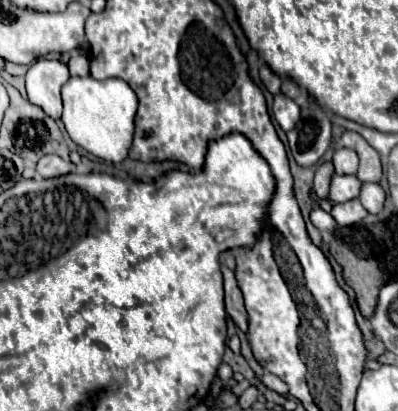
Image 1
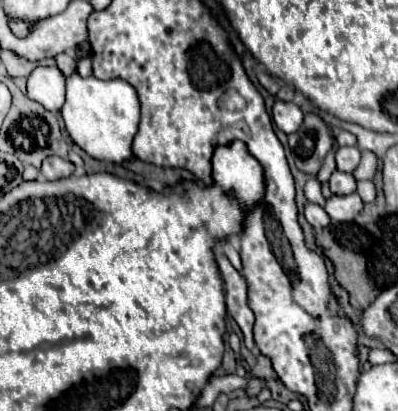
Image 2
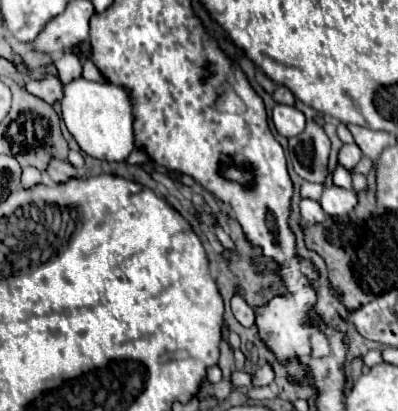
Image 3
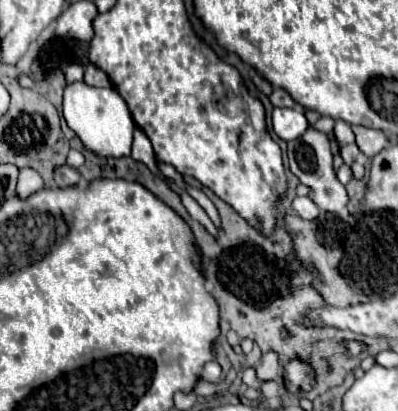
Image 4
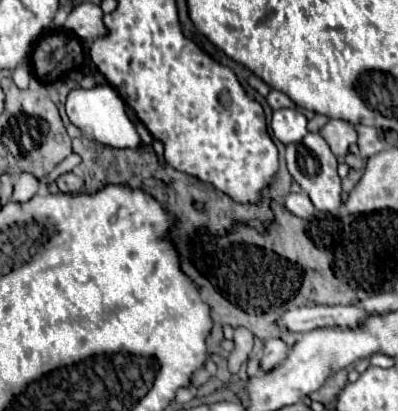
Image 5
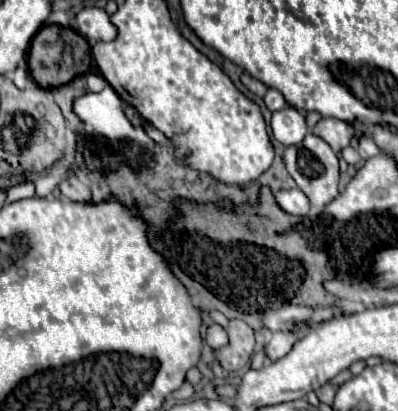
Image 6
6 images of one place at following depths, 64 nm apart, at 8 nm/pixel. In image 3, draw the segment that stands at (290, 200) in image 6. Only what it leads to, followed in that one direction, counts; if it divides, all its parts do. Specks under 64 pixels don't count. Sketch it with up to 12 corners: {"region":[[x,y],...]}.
{"region":[[300,200],[300,216],[308,224],[326,218],[320,204]]}

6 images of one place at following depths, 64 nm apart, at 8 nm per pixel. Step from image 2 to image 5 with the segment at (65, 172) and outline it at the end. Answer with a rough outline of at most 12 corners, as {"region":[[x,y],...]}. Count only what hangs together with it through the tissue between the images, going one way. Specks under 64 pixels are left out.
{"region":[[72,172],[56,180],[60,192],[74,194],[82,190],[82,180]]}

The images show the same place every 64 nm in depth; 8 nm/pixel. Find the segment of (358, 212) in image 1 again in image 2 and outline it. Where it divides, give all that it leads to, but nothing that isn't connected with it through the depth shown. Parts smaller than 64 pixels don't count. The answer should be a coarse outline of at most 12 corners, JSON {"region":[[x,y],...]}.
{"region":[[356,192],[328,196],[324,210],[332,222],[350,222],[362,200]]}

